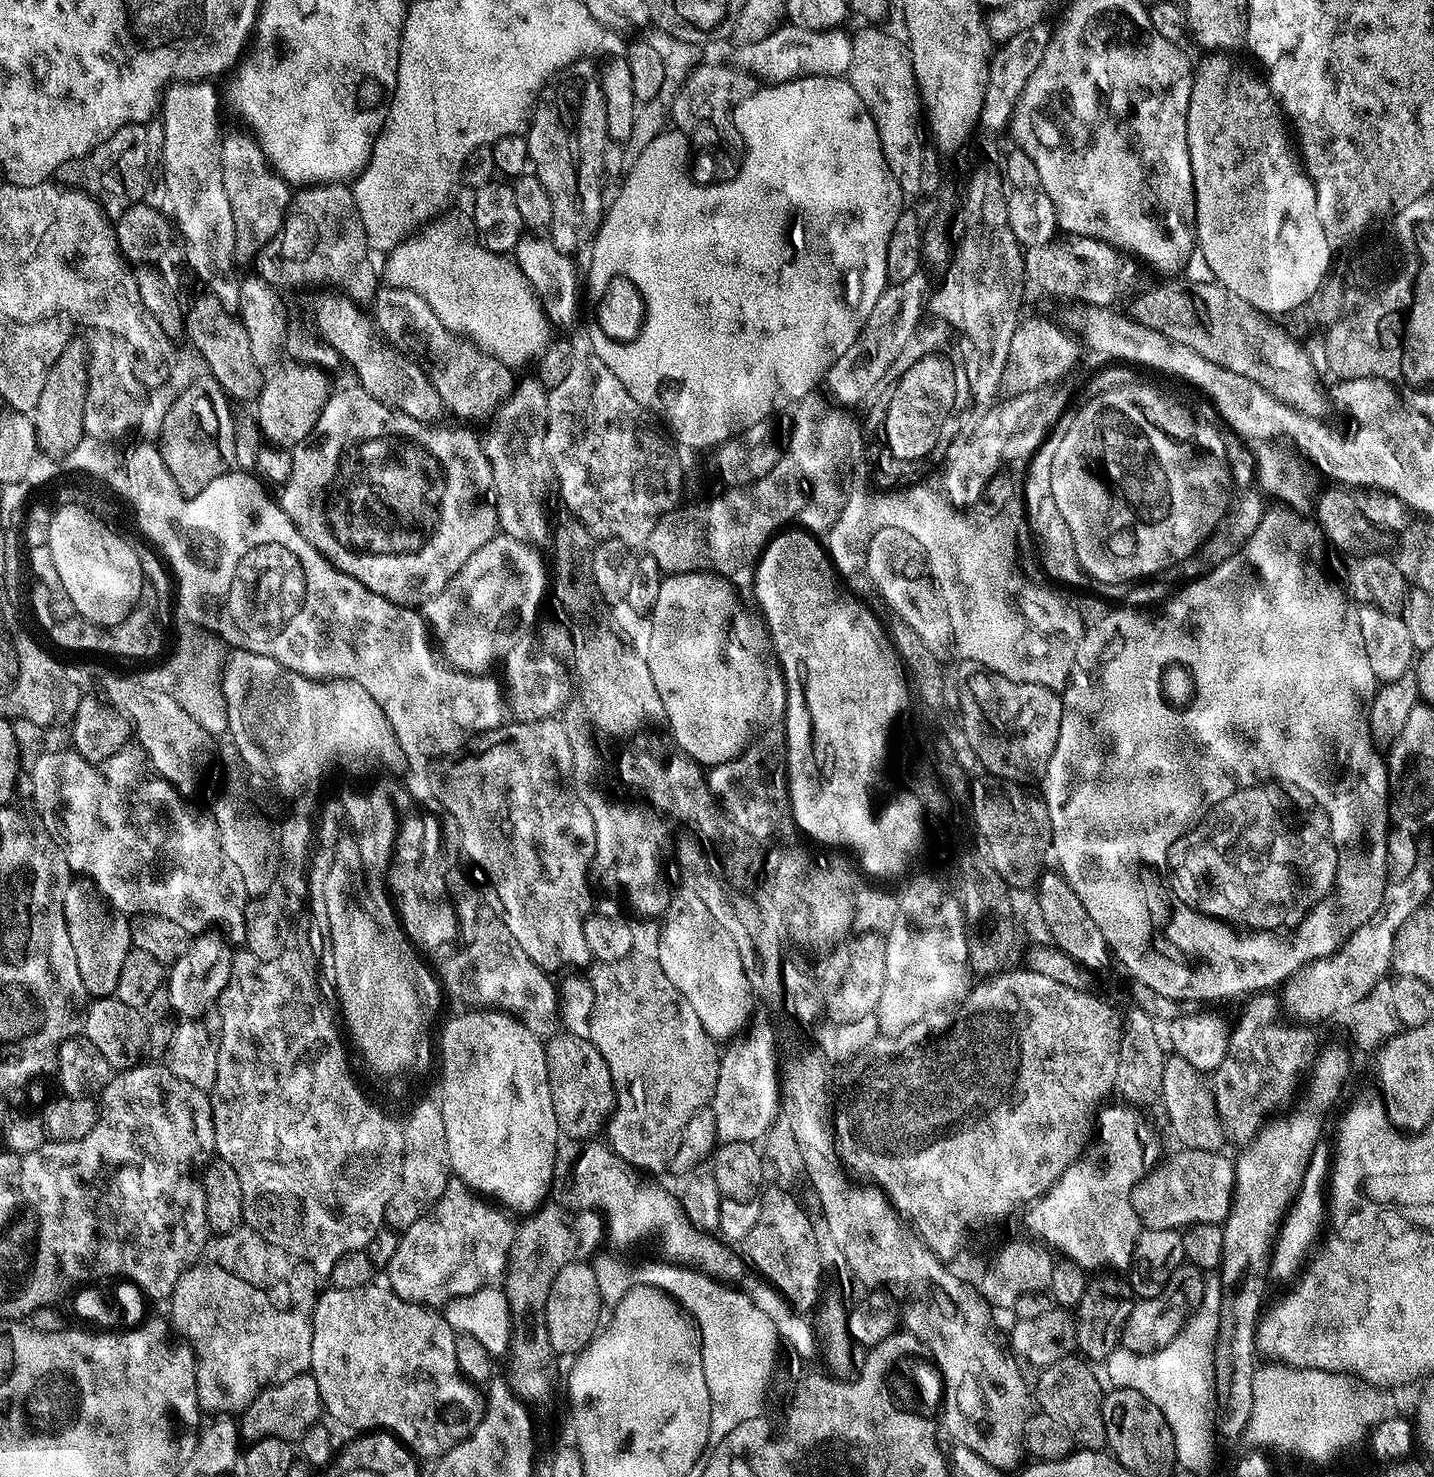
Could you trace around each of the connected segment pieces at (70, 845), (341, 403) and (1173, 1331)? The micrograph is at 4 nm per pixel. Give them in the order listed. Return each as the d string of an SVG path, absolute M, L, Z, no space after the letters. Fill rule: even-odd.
M139 746L123 748L120 752L115 752L113 756L107 756L107 758L97 764L92 764L86 758L82 758L75 750L67 751L52 752L52 750L45 750L42 758L38 758L38 762L34 762L34 766L30 769L30 776L32 776L33 798L40 804L48 804L50 811L57 812L60 815L60 824L64 827L64 840L62 836L64 857L73 873L91 880L101 896L118 912L125 914L138 912L142 914L158 914L162 918L170 918L178 926L182 926L182 930L186 930L189 934L204 934L209 930L215 929L212 928L215 924L224 924L223 935L233 945L243 945L244 935L246 934L244 908L248 904L250 897L246 890L246 882L242 882L242 874L238 874L238 866L234 866L234 862L230 862L230 858L224 853L224 848L220 844L220 832L216 828L215 819L209 813L207 816L206 813L199 812L196 808L191 808L188 805L189 801L177 792L175 786L169 780L164 780L160 777L156 769L148 763L148 755Z
M359 386L344 388L341 392L333 391L328 397L311 436L291 445L290 474L288 481L279 489L278 503L281 510L287 514L290 522L294 522L302 538L306 538L310 546L314 546L314 550L323 554L338 570L350 574L350 578L358 578L362 586L374 590L374 594L382 594L382 598L395 604L423 606L427 600L434 598L434 594L438 594L448 585L450 578L458 574L458 570L466 564L466 558L470 558L474 550L486 546L486 542L490 542L498 535L496 506L490 499L492 471L484 453L481 437L479 435L476 437L474 433L464 430L457 431L454 428L440 427L424 424L420 420L387 408L385 404L378 402L370 394L366 394Z
M1185 1262L1170 1274L1170 1282L1158 1294L1149 1300L1137 1299L1133 1303L1130 1314L1124 1319L1118 1333L1119 1343L1131 1352L1150 1353L1164 1348L1182 1330L1182 1326L1188 1321L1188 1315L1197 1308L1202 1298L1205 1275L1195 1265Z

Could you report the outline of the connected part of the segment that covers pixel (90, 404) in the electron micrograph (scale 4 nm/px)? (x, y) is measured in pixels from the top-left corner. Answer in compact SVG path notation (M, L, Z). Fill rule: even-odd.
M93 328L87 333L88 389L84 411L85 433L94 438L111 441L140 420L146 389L136 377L134 353L128 344L104 328Z

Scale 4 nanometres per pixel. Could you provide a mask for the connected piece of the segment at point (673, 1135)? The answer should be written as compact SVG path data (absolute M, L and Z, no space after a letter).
M631 954L622 960L601 963L597 968L597 972L591 973L590 976L592 989L594 990L594 1006L590 1010L590 1034L587 1039L592 1041L592 1044L598 1050L598 1054L602 1054L602 1058L610 1070L612 1088L616 1092L616 1103L606 1124L606 1133L608 1132L606 1140L613 1152L616 1152L626 1163L631 1164L633 1168L641 1173L656 1174L652 1172L660 1171L663 1173L678 1150L678 1142L682 1138L682 1130L686 1126L686 1122L690 1122L690 1118L694 1118L694 1114L698 1109L707 1108L711 1105L712 1095L716 1092L722 1055L720 1056L719 1050L716 1049L719 1048L717 1041L713 1040L710 1034L706 1034L698 1014L694 1014L694 1009L690 1007L690 1002L686 1002L686 998L682 998L682 994L678 990L674 990L670 978L666 978L666 974L662 974L662 970L655 959L643 960L637 954Z

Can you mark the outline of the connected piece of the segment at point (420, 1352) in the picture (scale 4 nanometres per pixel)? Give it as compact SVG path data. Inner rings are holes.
M373 1282L363 1288L338 1290L328 1286L317 1295L312 1311L310 1374L318 1382L318 1394L325 1413L340 1424L356 1430L383 1430L407 1444L420 1458L439 1458L465 1440L484 1417L485 1397L458 1366L457 1333L435 1308L411 1304L392 1293L391 1288Z

